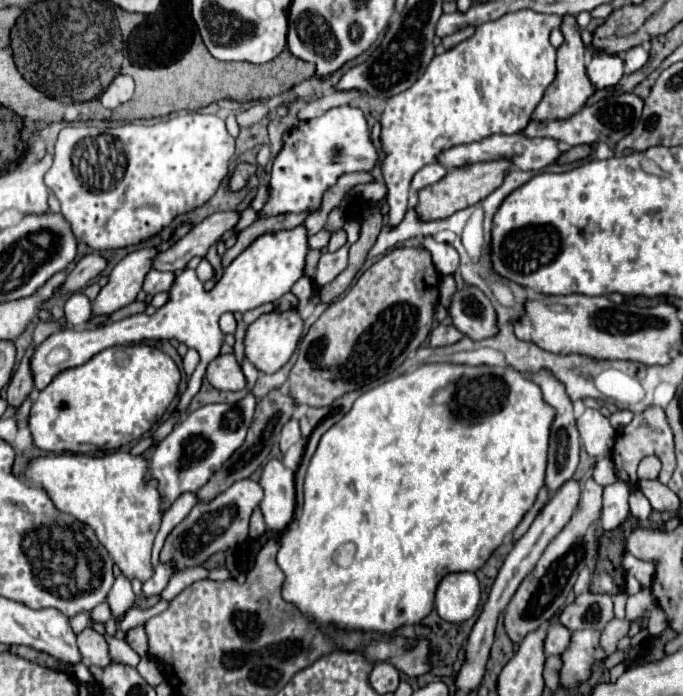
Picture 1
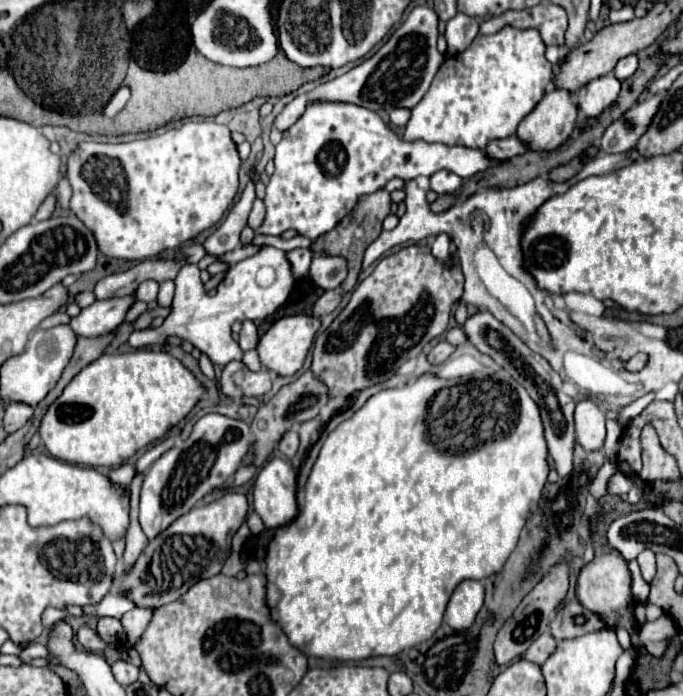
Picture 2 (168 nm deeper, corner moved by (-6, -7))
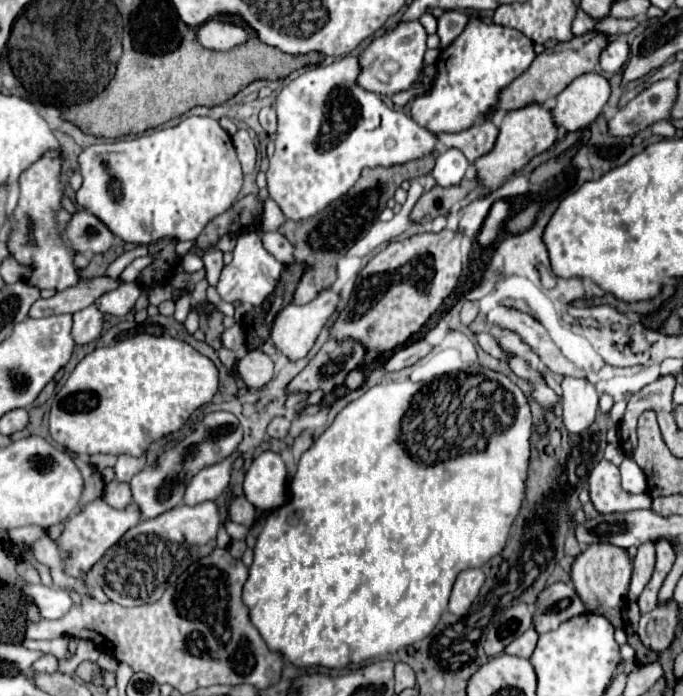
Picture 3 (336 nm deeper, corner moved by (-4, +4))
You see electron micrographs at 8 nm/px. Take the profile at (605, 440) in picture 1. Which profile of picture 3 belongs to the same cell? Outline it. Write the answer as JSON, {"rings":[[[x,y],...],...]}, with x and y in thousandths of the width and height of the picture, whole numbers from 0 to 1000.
{"rings":[[[827,540],[821,546],[821,586],[827,615],[833,621],[854,621],[868,609],[877,589],[871,555],[857,543]]]}

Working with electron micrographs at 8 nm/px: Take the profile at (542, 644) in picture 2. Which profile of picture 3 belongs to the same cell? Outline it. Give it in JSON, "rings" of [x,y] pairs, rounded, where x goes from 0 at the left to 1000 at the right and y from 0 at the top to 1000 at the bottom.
{"rings":[[[775,902],[772,908],[766,908],[766,914],[760,914],[757,920],[751,920],[739,934],[736,940],[751,940],[751,943],[763,943],[763,945],[777,945],[780,934],[783,934],[783,925],[786,925],[786,908],[783,902]]]}

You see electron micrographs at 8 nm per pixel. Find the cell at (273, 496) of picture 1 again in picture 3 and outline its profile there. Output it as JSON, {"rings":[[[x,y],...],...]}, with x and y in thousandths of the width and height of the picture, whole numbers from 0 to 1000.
{"rings":[[[406,649],[379,652],[359,678],[359,716],[379,733],[400,733],[420,721],[420,675]]]}

